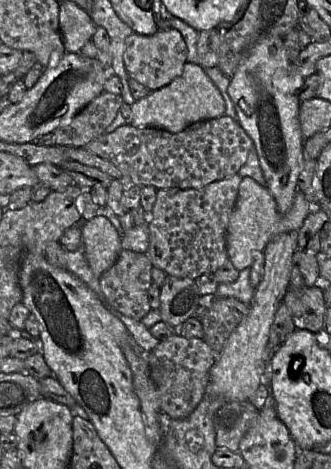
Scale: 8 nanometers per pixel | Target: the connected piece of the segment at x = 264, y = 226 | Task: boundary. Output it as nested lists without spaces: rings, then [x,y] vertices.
[[[250,177],[242,178],[227,227],[226,247],[229,261],[239,272],[251,267],[255,254],[263,251],[270,239],[281,233],[297,232],[312,208],[306,196],[297,190],[291,209],[281,214],[267,187],[261,186]]]

